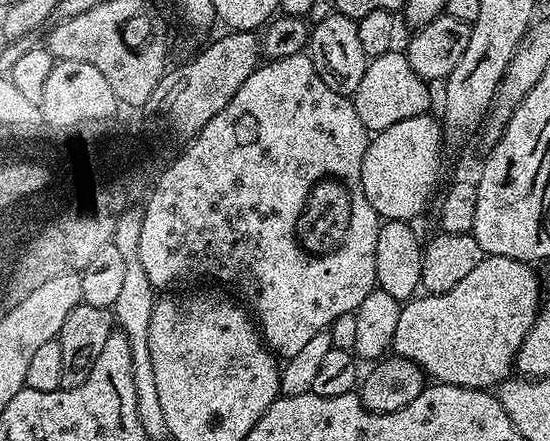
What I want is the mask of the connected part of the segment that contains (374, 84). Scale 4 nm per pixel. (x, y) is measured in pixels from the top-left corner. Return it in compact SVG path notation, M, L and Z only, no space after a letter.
M390 51L372 58L363 71L363 79L359 79L359 87L351 95L355 115L359 115L363 127L370 134L391 127L391 123L399 123L402 119L411 119L428 114L430 86L411 67L404 52Z

